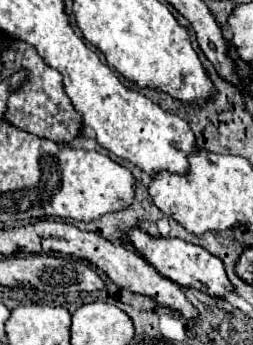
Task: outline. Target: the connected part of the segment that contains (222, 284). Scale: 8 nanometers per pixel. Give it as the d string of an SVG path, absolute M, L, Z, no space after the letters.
M132 227L126 231L126 237L128 237L128 243L142 253L142 257L152 265L156 267L156 271L164 277L168 277L170 281L182 285L182 287L194 287L194 289L200 289L208 295L214 295L214 297L224 297L224 293L232 291L232 285L226 277L226 271L224 271L224 265L218 257L210 255L204 247L198 247L194 243L186 243L182 239L162 239L162 237L152 237L148 235L144 229L140 227Z

